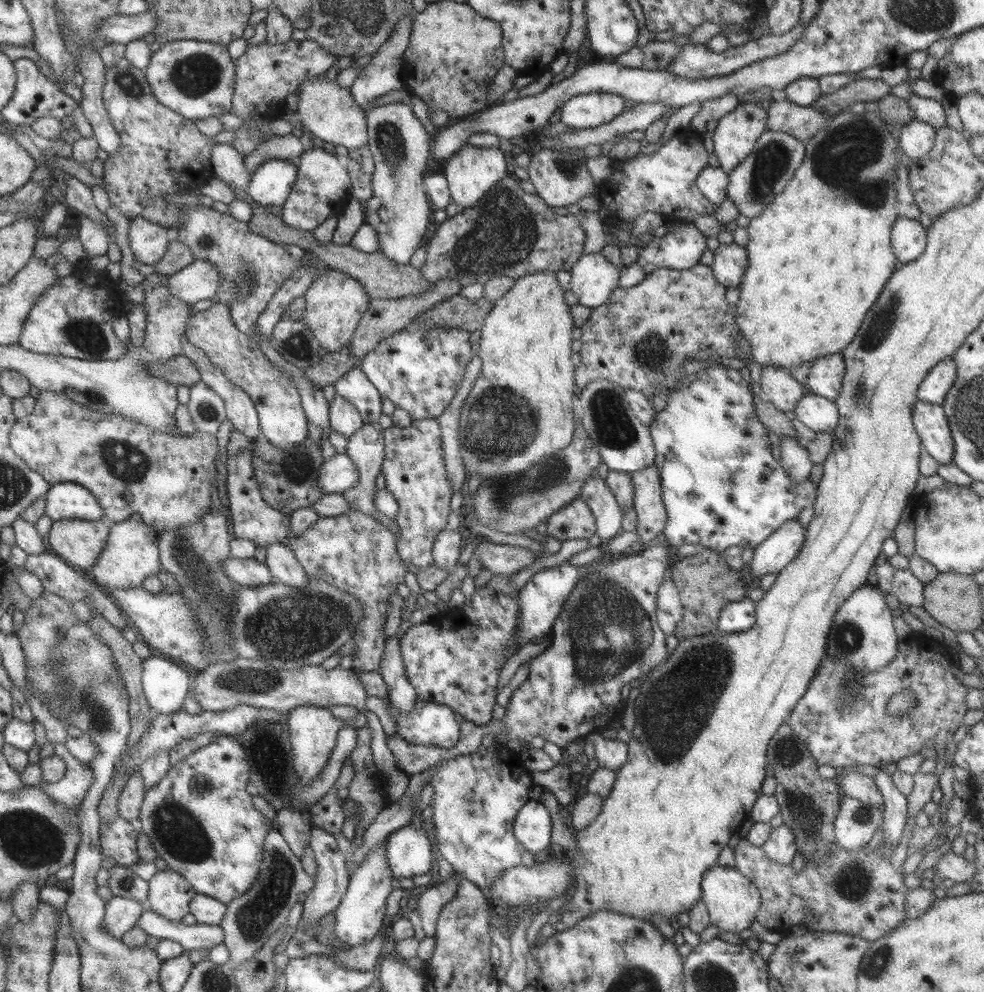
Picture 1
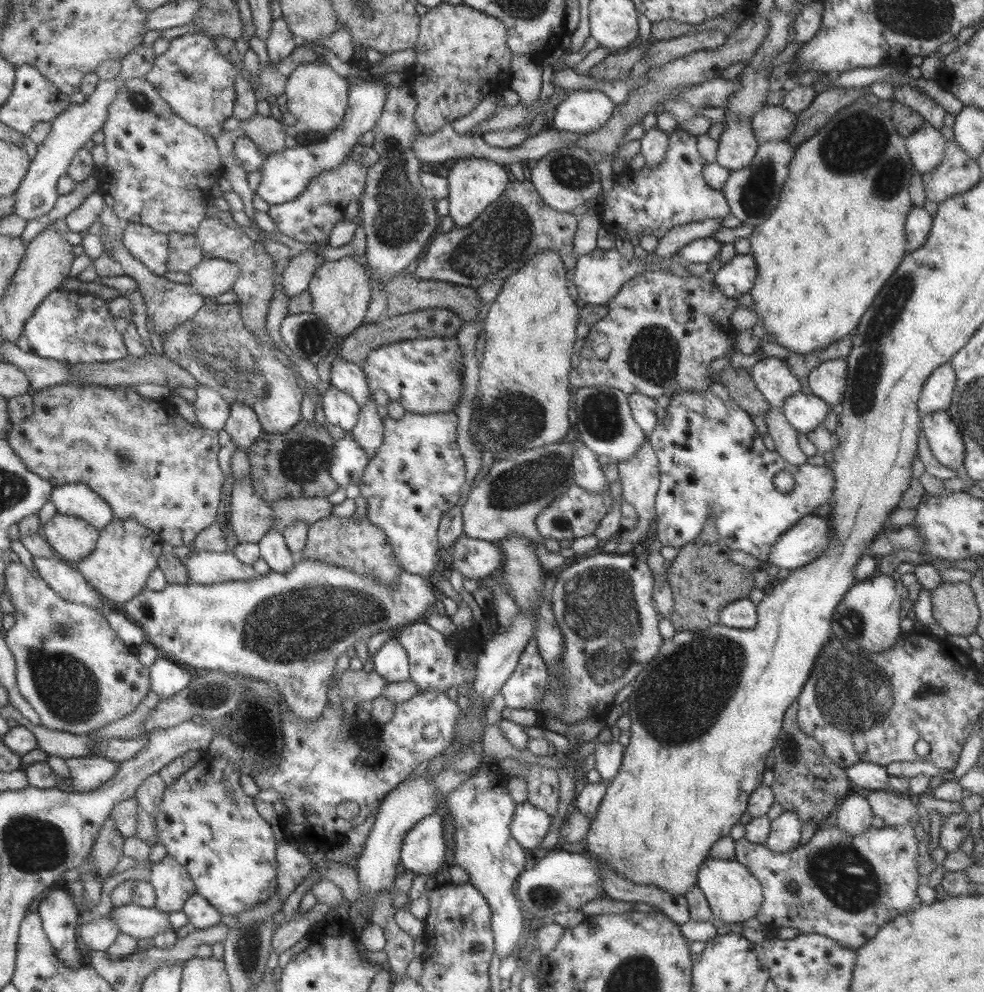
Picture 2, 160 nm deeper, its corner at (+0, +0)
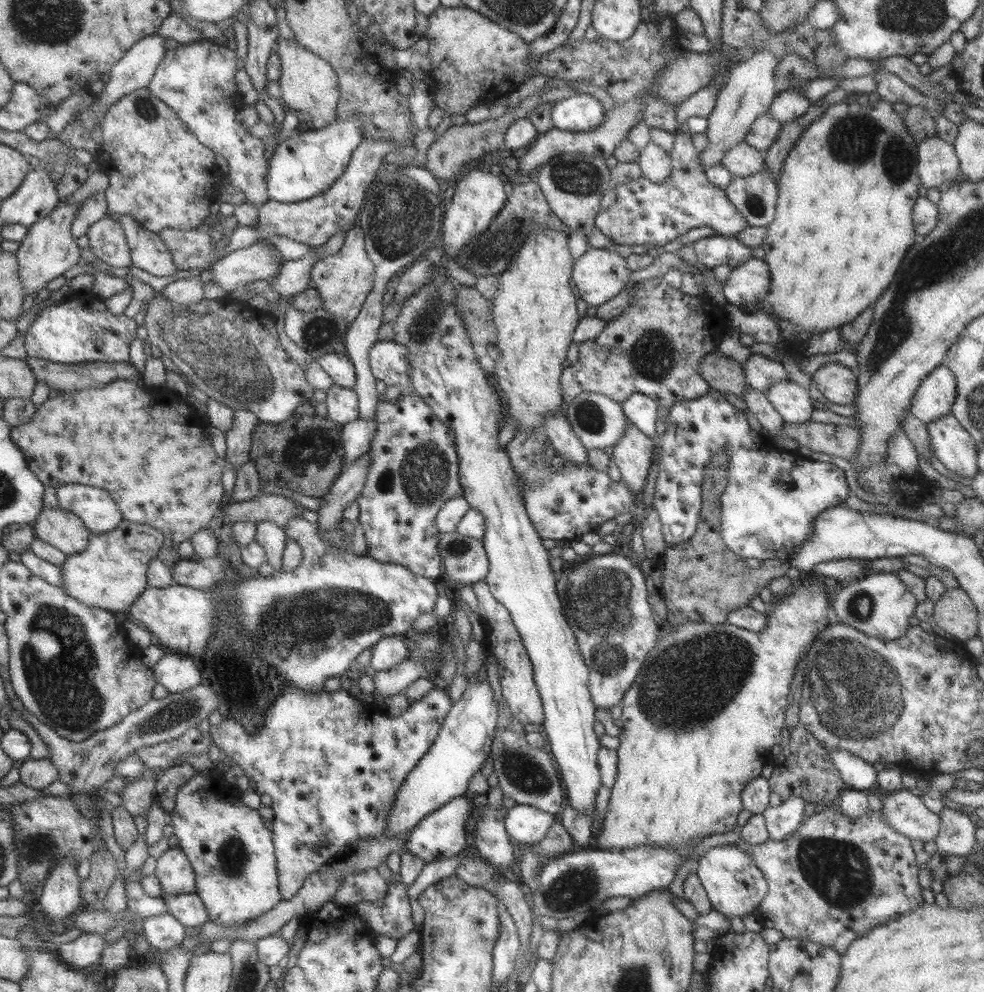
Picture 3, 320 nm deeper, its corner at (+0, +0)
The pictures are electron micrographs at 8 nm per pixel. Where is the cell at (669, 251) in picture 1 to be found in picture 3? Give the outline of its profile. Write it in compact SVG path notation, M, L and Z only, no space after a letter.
M711 235L695 240L691 244L697 260L710 269L721 264L733 268L752 257L751 248L735 237Z

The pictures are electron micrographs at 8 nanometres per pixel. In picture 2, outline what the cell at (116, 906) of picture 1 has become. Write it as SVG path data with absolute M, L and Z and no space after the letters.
M109 914L91 923L80 924L77 929L77 940L83 954L88 950L106 951L113 944L115 937L119 934L117 925Z

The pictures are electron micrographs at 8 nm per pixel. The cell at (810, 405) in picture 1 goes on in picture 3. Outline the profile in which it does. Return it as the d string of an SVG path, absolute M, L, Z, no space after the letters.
M780 380L770 384L764 393L784 423L803 424L810 420L814 410L807 392L794 381Z

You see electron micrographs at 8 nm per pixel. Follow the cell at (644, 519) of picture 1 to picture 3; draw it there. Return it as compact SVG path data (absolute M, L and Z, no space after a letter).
M629 421L624 434L612 446L612 460L620 472L621 480L634 494L634 498L647 478L654 445L654 440L639 432Z

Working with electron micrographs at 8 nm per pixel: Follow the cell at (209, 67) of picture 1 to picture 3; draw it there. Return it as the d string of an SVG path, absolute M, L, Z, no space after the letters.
M206 38L190 42L189 44L178 44L175 49L168 50L160 60L149 85L146 87L151 95L166 104L183 124L196 136L196 139L210 148L216 155L227 161L227 174L229 184L245 195L245 202L258 209L270 198L266 191L265 176L268 169L268 160L263 157L265 152L264 142L253 137L248 129L239 126L236 121L237 111L245 105L241 94L238 92L234 74L235 51L225 45L211 44Z

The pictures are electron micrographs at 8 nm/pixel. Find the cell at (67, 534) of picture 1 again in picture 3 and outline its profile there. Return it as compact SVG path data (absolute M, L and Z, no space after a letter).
M43 507L31 524L34 536L66 555L81 552L92 535L72 512L57 507Z

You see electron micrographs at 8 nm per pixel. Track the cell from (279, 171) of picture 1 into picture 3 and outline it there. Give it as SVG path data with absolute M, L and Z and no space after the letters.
M354 112L343 120L336 118L320 130L311 128L280 142L268 160L265 184L269 198L277 202L301 202L327 190L343 174L354 148L362 141L361 127Z

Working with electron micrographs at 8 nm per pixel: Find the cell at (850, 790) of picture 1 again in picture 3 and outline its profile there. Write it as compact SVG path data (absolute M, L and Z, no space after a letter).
M902 788L890 793L882 800L880 810L886 827L905 836L909 841L935 841L940 816L927 810L917 792Z

